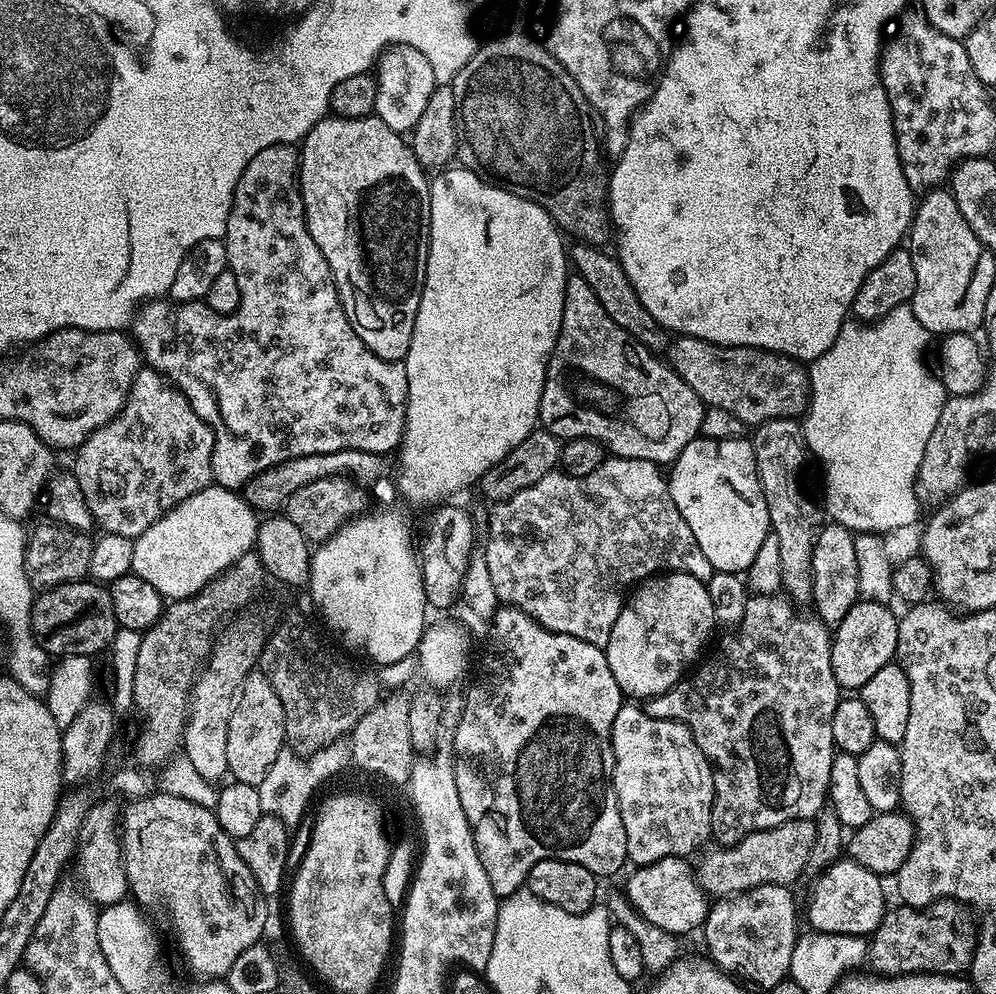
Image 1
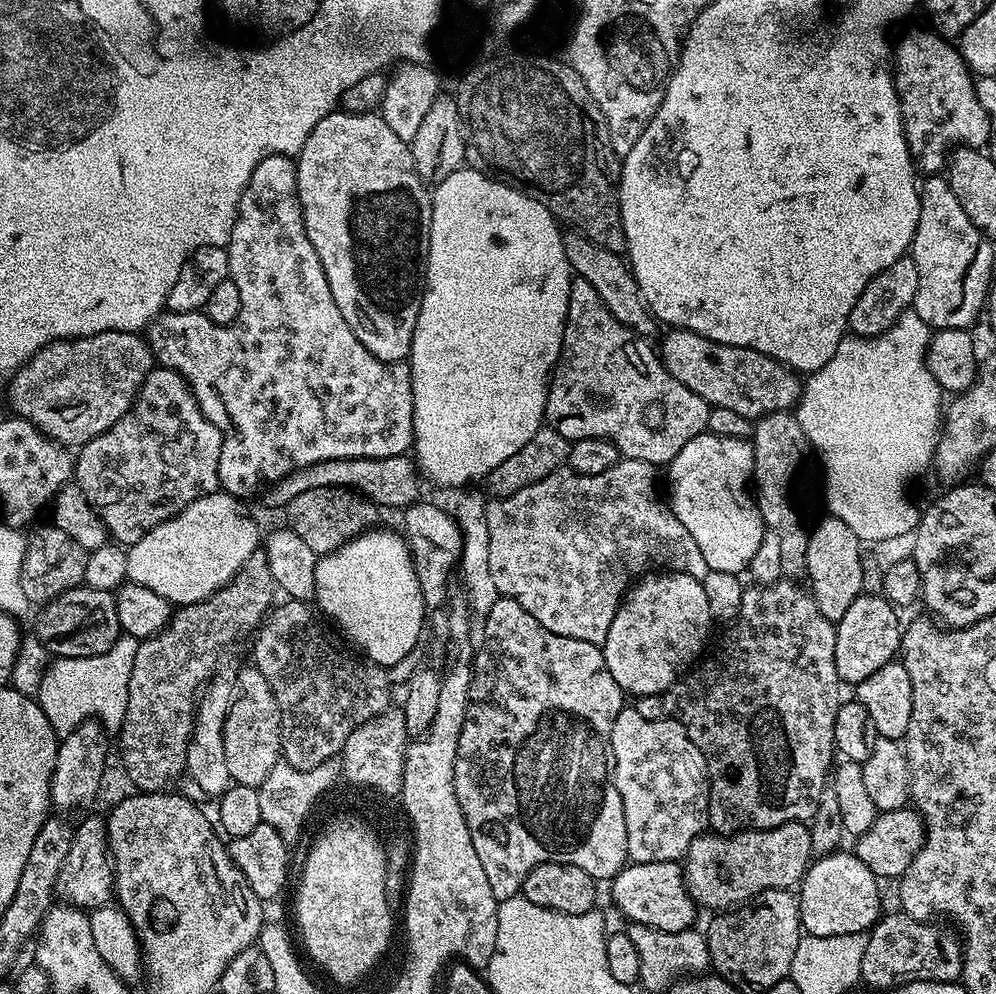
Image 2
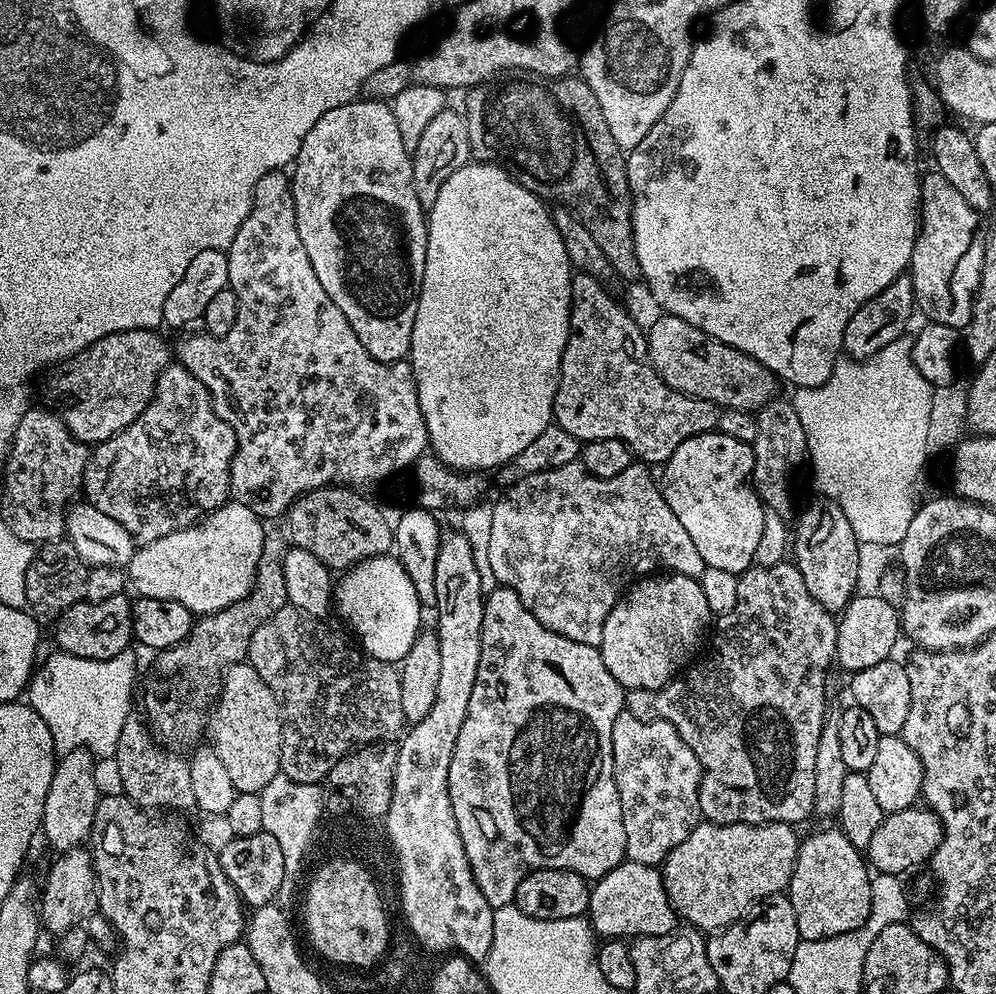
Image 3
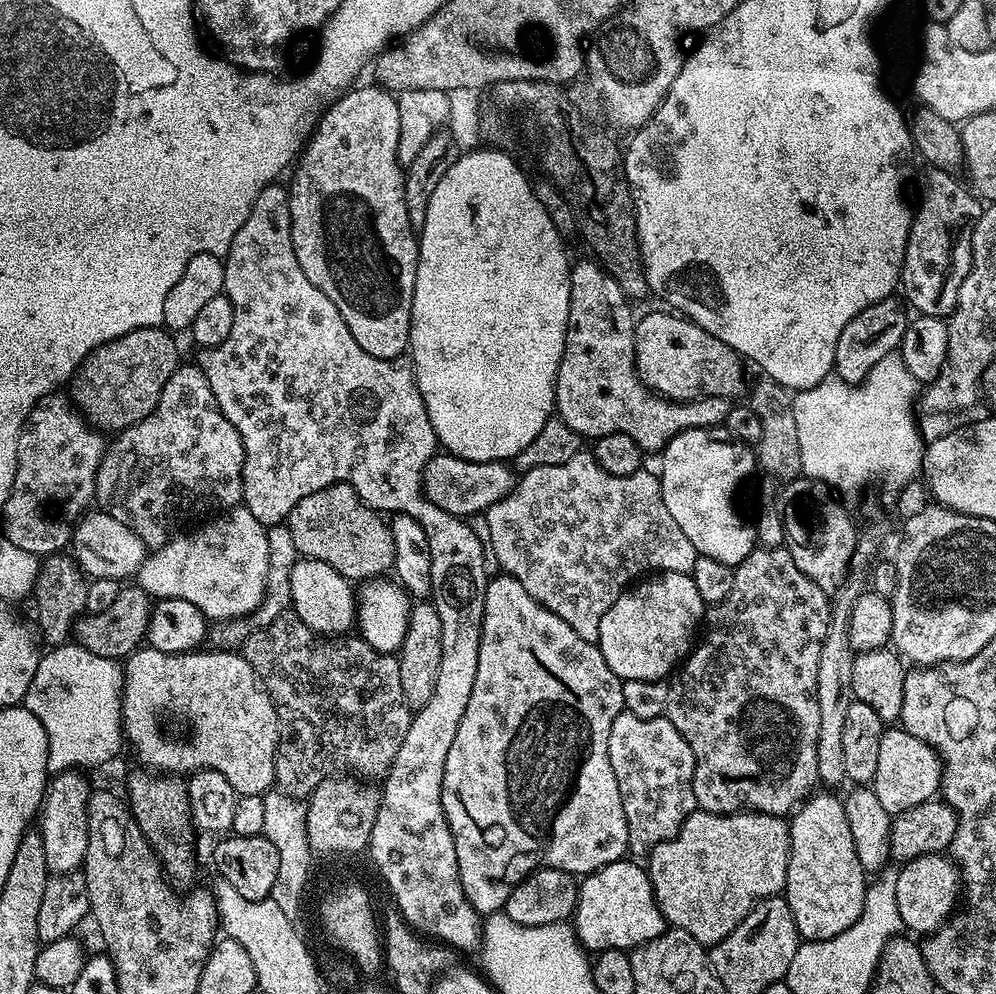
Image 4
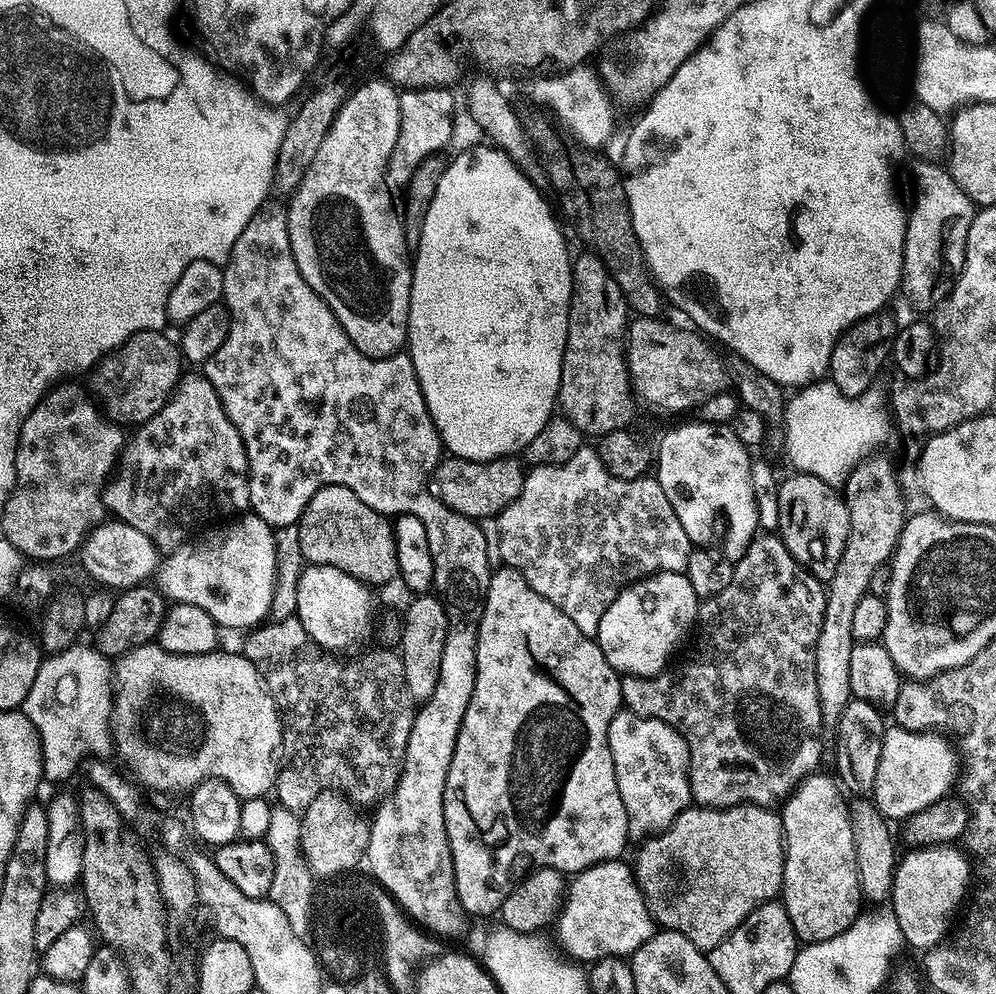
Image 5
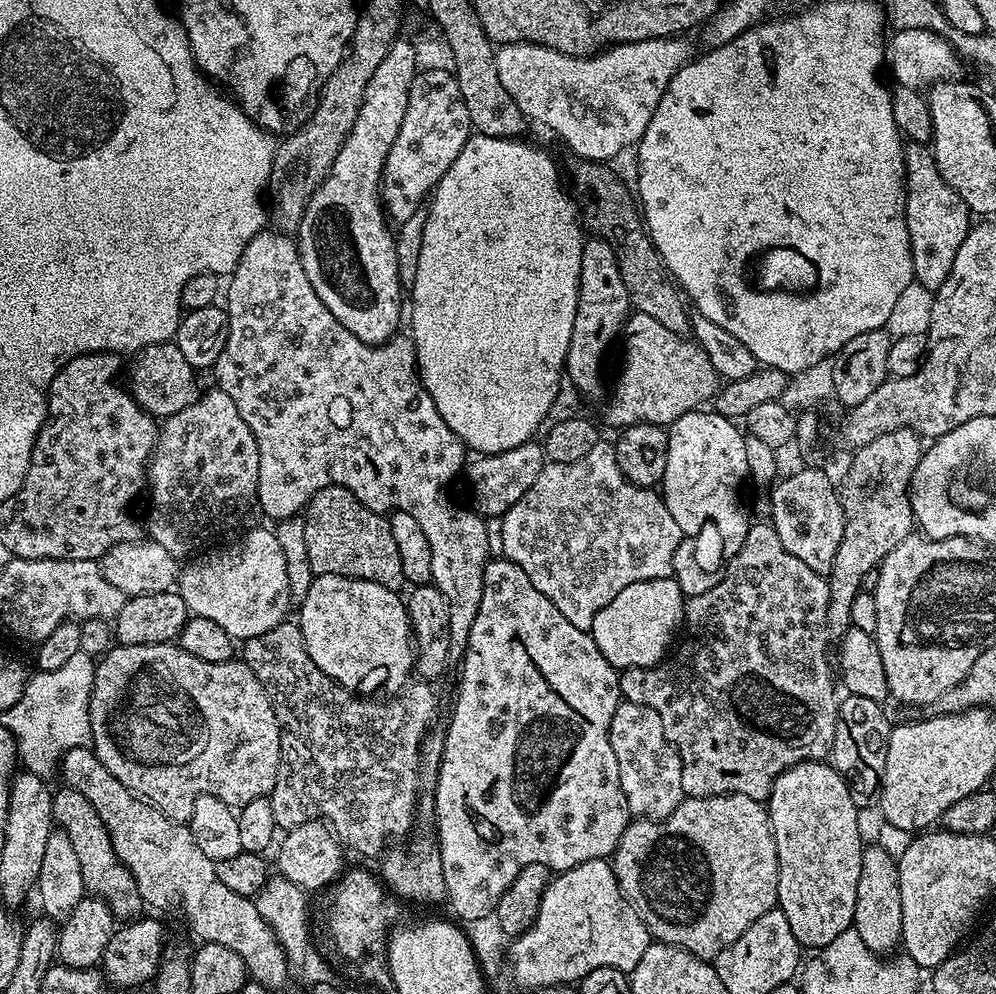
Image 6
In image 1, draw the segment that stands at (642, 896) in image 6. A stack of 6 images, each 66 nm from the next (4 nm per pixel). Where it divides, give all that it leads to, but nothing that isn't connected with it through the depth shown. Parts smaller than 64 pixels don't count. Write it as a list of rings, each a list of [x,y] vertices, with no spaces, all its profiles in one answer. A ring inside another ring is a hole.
[[[791,820],[782,822],[773,828],[767,828],[761,832],[750,834],[742,838],[734,845],[721,847],[720,852],[713,856],[708,856],[704,860],[704,865],[698,868],[698,879],[703,885],[705,893],[712,898],[723,898],[735,896],[738,892],[745,892],[754,886],[763,884],[783,884],[792,886],[796,879],[804,876],[804,867],[810,858],[810,850],[816,841],[816,826],[812,820]]]

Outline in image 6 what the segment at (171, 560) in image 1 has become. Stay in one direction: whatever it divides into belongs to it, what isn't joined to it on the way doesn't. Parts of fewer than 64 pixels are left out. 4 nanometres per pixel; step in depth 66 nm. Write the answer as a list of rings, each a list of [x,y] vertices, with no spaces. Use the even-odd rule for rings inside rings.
[[[249,527],[241,535],[245,535],[241,540],[213,552],[205,551],[200,554],[205,556],[197,555],[188,562],[193,564],[185,563],[179,569],[178,591],[189,613],[218,622],[218,626],[222,626],[222,630],[226,630],[236,642],[266,634],[267,630],[283,623],[290,605],[289,576],[282,546],[273,529],[256,527]]]

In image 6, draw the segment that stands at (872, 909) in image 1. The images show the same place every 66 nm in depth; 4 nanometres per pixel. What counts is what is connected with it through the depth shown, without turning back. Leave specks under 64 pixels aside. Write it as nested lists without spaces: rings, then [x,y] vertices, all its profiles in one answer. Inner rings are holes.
[[[804,760],[786,769],[774,782],[766,807],[778,850],[776,903],[782,914],[786,914],[786,922],[790,922],[790,930],[794,930],[794,938],[801,949],[819,950],[853,927],[854,902],[858,902],[858,874],[862,874],[862,854],[866,847],[865,841],[860,841],[861,813],[854,798],[850,798],[848,783],[843,776],[831,763],[818,760]]]

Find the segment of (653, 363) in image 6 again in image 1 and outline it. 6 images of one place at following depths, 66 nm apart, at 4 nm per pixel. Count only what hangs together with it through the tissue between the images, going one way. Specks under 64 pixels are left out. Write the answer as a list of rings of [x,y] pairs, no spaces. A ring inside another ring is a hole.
[[[677,335],[671,341],[670,366],[698,394],[709,408],[730,410],[745,426],[759,426],[768,420],[800,418],[810,403],[810,372],[801,361],[791,360],[781,352],[767,352],[765,348],[743,348],[726,344],[711,344],[693,336]]]

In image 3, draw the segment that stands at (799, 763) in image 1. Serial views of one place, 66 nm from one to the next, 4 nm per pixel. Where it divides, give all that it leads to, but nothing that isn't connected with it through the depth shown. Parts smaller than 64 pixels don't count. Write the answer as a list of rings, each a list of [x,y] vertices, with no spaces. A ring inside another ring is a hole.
[[[781,562],[779,564],[765,564],[763,566],[753,566],[746,569],[745,572],[739,573],[738,576],[738,602],[734,606],[734,610],[729,612],[721,612],[715,617],[714,628],[716,624],[716,633],[712,636],[712,649],[708,652],[708,657],[701,664],[693,663],[683,674],[677,675],[676,679],[671,680],[666,686],[655,688],[654,690],[646,690],[645,688],[629,688],[624,694],[624,706],[627,712],[634,714],[634,718],[642,718],[643,720],[668,720],[674,726],[674,730],[678,730],[678,734],[682,738],[682,742],[686,742],[686,746],[690,746],[690,750],[694,750],[694,754],[700,763],[700,815],[709,824],[791,824],[799,825],[799,820],[804,820],[809,815],[813,815],[816,803],[814,802],[814,762],[818,755],[818,740],[822,734],[822,726],[826,717],[829,715],[828,709],[828,692],[824,689],[824,679],[828,676],[828,667],[833,667],[836,659],[836,625],[833,613],[827,612],[822,606],[818,606],[818,602],[814,602],[814,598],[810,594],[810,590],[806,590],[806,582],[802,578],[802,574],[796,569],[795,563]]]

